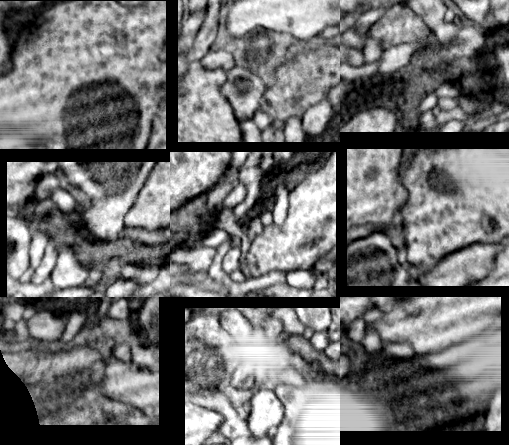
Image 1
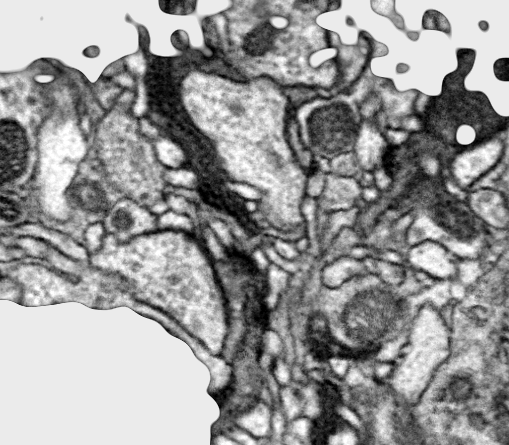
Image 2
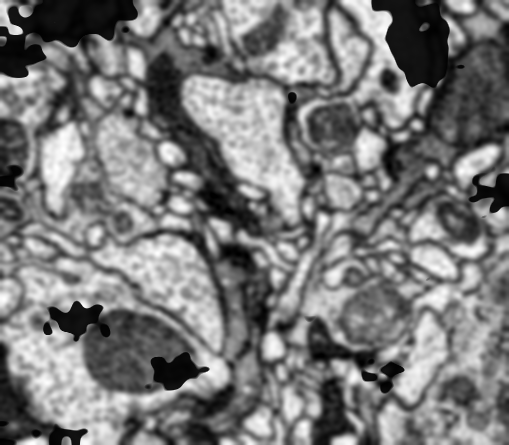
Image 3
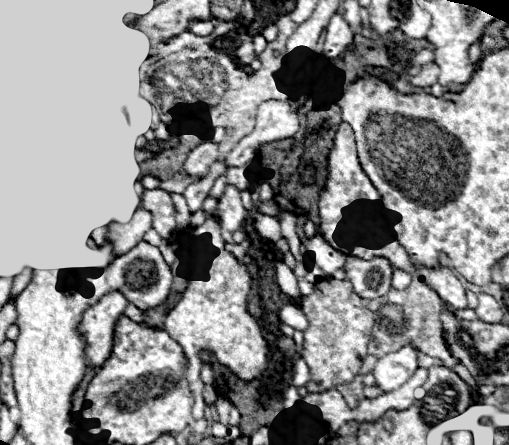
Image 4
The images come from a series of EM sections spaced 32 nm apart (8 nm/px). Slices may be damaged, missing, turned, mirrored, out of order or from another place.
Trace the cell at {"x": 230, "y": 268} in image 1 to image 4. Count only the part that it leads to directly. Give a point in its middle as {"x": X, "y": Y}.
{"x": 237, "y": 175}

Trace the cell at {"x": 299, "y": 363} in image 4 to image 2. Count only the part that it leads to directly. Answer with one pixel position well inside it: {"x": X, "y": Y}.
{"x": 140, "y": 110}

